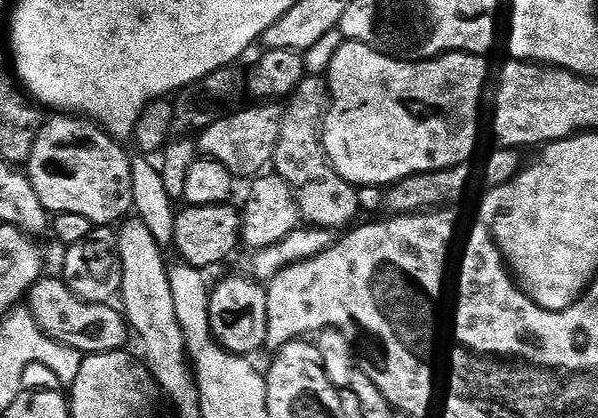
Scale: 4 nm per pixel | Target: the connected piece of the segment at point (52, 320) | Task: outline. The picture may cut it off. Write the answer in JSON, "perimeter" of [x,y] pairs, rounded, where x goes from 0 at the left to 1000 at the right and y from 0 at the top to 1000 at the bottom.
{"perimeter":[[[97,660],[67,663],[45,701],[42,730],[77,806],[110,825],[127,847],[191,844],[214,823],[214,775],[197,737],[184,739],[179,725],[132,718]]]}

